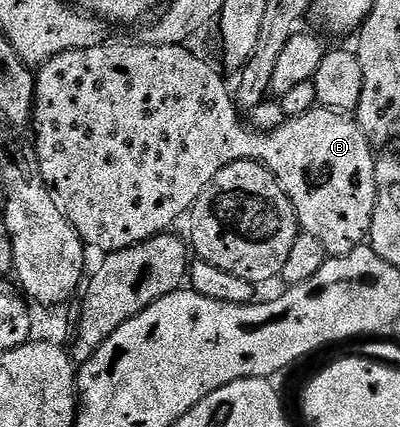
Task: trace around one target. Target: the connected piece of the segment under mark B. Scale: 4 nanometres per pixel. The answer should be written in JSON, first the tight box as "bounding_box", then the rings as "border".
{"bounding_box":[32,41,378,256],"border":[[[110,41],[92,49],[65,51],[41,64],[34,80],[34,114],[32,116],[34,139],[32,138],[32,146],[38,155],[40,173],[50,189],[50,194],[54,196],[58,208],[66,216],[66,220],[76,229],[79,237],[84,240],[87,248],[99,247],[102,253],[123,251],[132,245],[148,241],[153,235],[169,232],[173,228],[170,226],[181,215],[183,218],[193,207],[202,190],[212,181],[212,177],[216,177],[216,173],[220,173],[220,169],[241,159],[251,159],[253,163],[260,163],[272,172],[278,184],[284,189],[284,193],[292,201],[299,228],[305,234],[318,238],[320,245],[324,245],[327,256],[347,255],[350,251],[363,246],[370,234],[372,217],[376,209],[378,186],[376,185],[376,169],[374,168],[376,151],[358,128],[357,122],[349,114],[328,111],[325,107],[315,106],[314,110],[304,113],[300,117],[287,119],[275,131],[259,131],[244,122],[231,88],[230,91],[226,88],[226,83],[218,76],[217,69],[212,64],[205,63],[200,56],[193,55],[189,51],[190,49],[189,46],[176,43],[157,44],[147,41],[147,43],[138,43],[135,47],[125,47],[122,43]]]}

